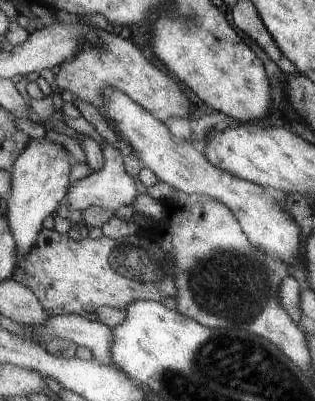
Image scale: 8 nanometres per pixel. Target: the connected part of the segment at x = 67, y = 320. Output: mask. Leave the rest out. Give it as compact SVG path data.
M69 314L61 316L49 316L45 323L39 325L27 325L27 335L21 338L29 339L33 343L41 344L41 341L49 342L56 337L74 341L78 346L85 346L91 350L93 357L99 363L110 365L111 362L111 339L113 328L91 321L86 316Z

